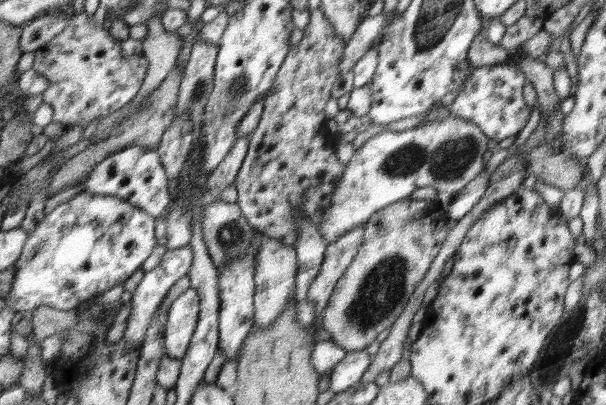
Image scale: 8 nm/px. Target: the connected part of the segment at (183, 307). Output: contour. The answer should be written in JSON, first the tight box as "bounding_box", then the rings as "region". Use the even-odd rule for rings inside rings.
{"bounding_box":[165,288,201,359],"region":[[[189,288],[176,298],[168,310],[165,325],[165,353],[167,357],[183,359],[193,340],[198,317],[201,316],[201,296]]]}

